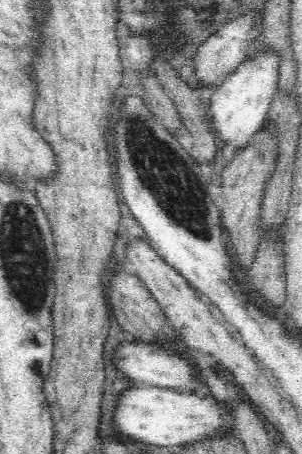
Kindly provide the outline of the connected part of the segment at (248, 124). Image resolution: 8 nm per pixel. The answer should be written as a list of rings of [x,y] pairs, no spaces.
[[[267,48],[263,53],[257,54],[252,60],[245,60],[240,66],[225,80],[214,89],[210,98],[210,114],[212,133],[217,133],[217,137],[223,141],[224,153],[234,156],[242,152],[250,142],[250,139],[264,129],[264,121],[269,111],[271,99],[277,90],[277,63],[279,56]]]

